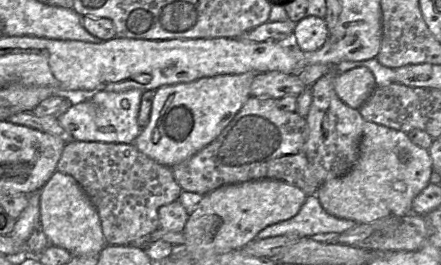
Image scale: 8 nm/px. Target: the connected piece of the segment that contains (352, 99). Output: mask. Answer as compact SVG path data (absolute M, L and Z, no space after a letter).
M366 67L337 72L334 87L338 97L348 106L359 109L376 89L373 73Z

